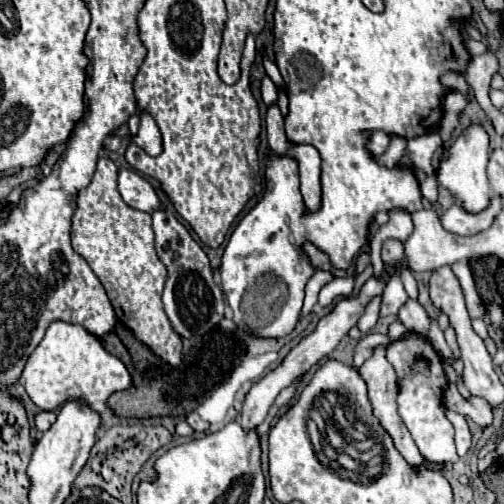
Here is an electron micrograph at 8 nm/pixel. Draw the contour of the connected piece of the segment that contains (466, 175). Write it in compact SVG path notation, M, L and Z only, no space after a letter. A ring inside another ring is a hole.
M469 126L451 146L449 146L449 160L439 164L437 180L441 186L445 186L457 202L465 208L465 212L477 214L483 212L491 202L491 188L485 174L489 158L489 136L481 126Z

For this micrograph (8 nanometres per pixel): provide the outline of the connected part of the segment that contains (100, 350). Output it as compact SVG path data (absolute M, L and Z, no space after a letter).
M61 320L49 324L45 338L25 364L21 384L23 376L25 390L39 408L59 408L59 404L65 404L69 400L69 392L85 392L83 398L89 404L105 406L113 392L133 386L125 364L117 356L109 354L97 336L89 334L83 326Z

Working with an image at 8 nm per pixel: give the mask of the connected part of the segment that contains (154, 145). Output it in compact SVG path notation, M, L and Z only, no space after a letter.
M147 112L141 114L141 126L133 142L137 142L137 146L143 148L149 156L161 154L161 132L157 128L157 122Z

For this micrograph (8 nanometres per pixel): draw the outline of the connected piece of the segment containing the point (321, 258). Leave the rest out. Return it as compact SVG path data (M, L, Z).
M305 244L303 248L305 248L305 252L309 254L309 258L311 258L311 262L313 262L315 268L319 268L319 270L333 270L335 276L345 276L345 272L343 272L343 270L335 270L335 268L329 264L329 258L327 258L321 250L317 250L313 244Z

